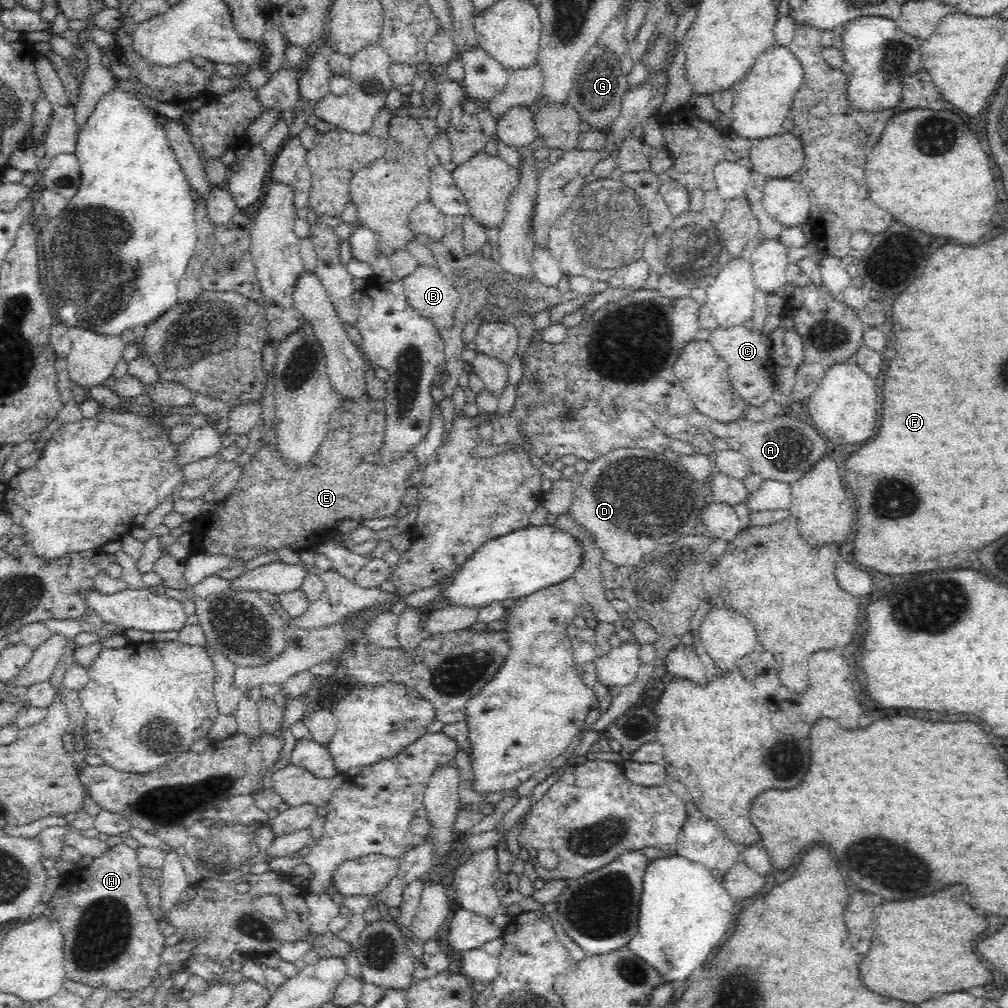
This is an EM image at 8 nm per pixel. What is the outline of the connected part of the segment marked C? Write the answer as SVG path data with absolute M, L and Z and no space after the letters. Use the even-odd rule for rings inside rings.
M743 325L717 327L709 336L709 344L727 362L727 373L734 391L748 406L762 407L775 391L772 375L776 364L770 358L769 333L747 330Z

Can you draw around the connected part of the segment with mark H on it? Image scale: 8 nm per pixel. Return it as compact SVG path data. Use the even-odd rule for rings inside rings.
M119 842L108 847L100 856L94 857L88 866L75 868L65 876L64 882L56 890L43 915L55 920L63 936L63 965L66 979L82 982L92 988L106 988L114 993L128 990L137 994L143 991L157 976L160 966L160 954L164 950L165 936L150 910L146 896L141 890L139 874L141 864L138 862L136 849Z

